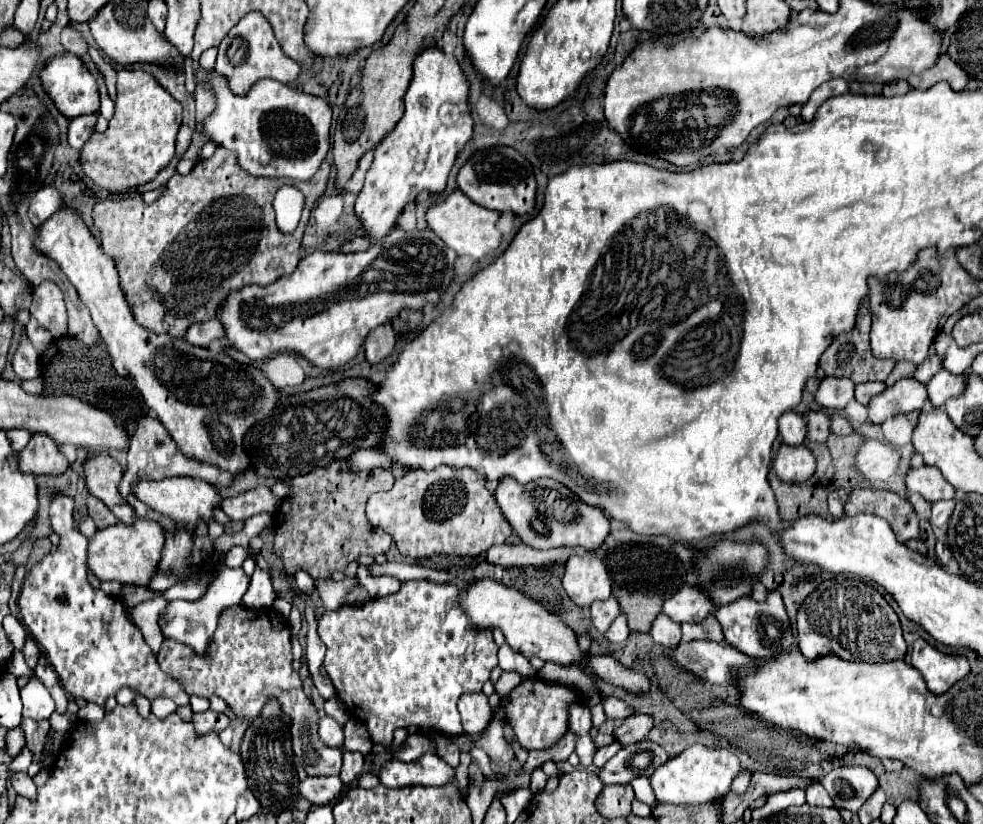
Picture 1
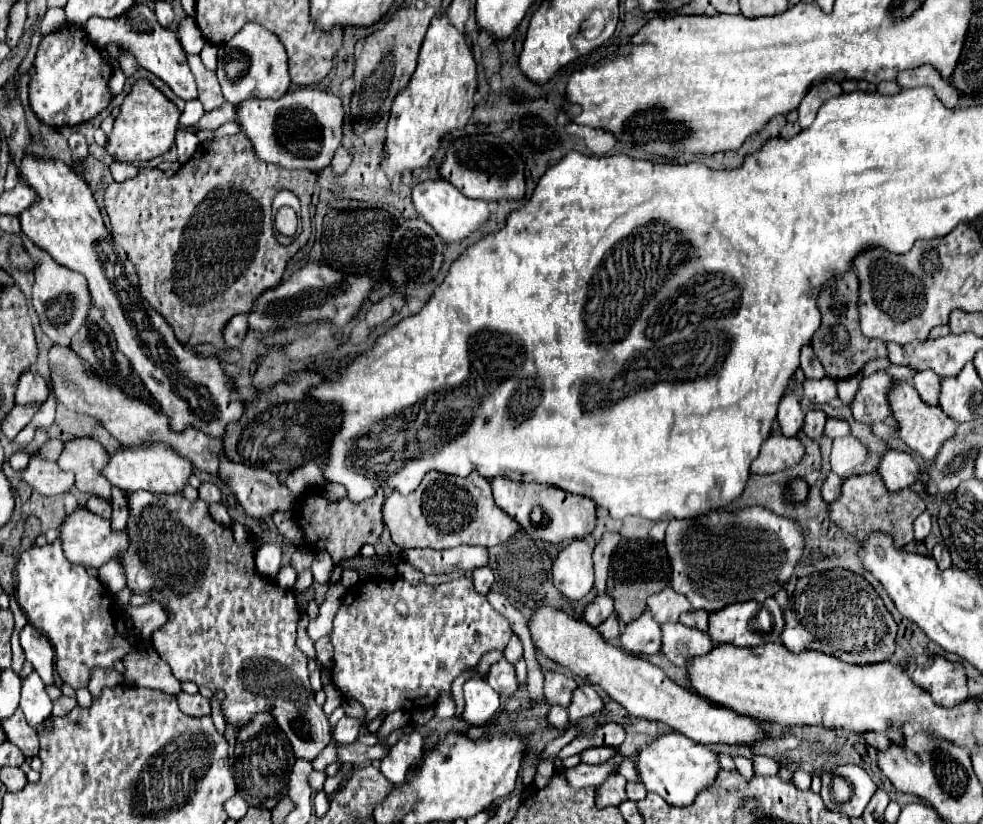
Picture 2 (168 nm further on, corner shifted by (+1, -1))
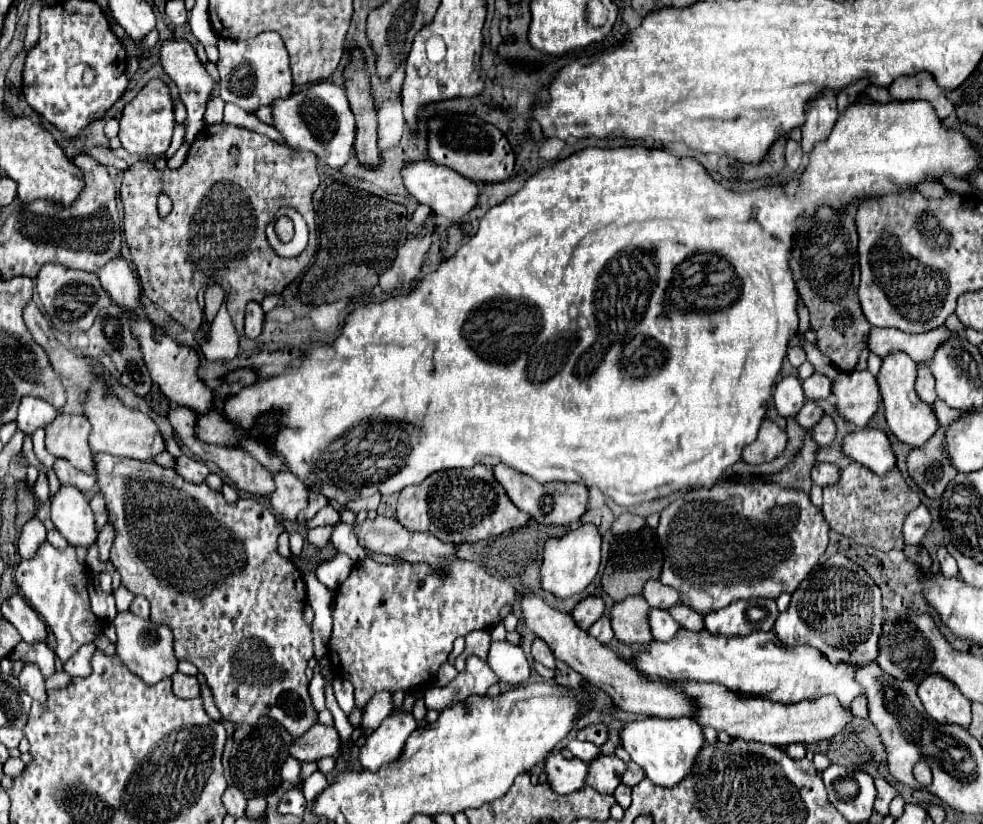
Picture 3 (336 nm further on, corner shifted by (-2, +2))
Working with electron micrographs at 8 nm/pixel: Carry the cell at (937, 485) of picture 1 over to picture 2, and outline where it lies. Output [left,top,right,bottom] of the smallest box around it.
[880,450,922,490]

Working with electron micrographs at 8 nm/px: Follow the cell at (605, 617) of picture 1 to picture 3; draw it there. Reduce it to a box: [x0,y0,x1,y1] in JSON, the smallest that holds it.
[571,597,605,631]

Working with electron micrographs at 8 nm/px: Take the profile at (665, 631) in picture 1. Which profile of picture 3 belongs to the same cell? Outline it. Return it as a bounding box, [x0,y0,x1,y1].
[611,595,653,645]

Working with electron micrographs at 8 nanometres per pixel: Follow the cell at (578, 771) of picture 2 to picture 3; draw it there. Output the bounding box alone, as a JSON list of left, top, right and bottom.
[543,753,587,795]

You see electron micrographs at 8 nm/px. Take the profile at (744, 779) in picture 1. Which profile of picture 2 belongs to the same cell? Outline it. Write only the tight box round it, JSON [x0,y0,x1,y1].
[752,756,778,776]

